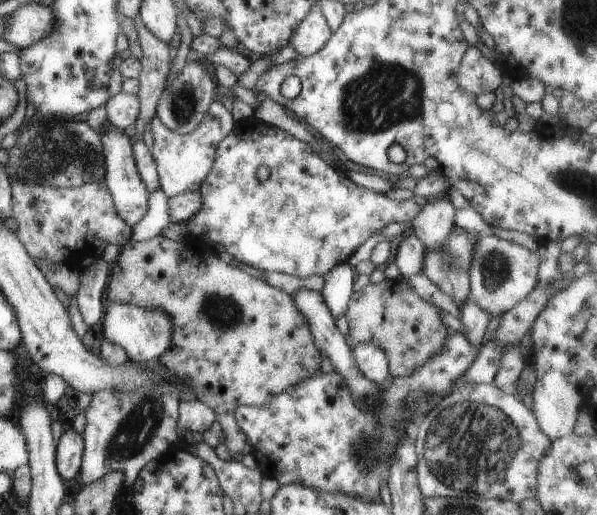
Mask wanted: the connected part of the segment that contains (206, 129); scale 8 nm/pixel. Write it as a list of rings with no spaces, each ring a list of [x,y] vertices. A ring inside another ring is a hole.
[[[212,101],[205,112],[205,119],[193,131],[185,135],[170,130],[158,116],[154,116],[151,120],[154,135],[151,151],[157,164],[160,188],[168,198],[188,191],[199,192],[203,180],[212,170],[220,141],[223,141],[235,127],[232,111],[220,102]]]

